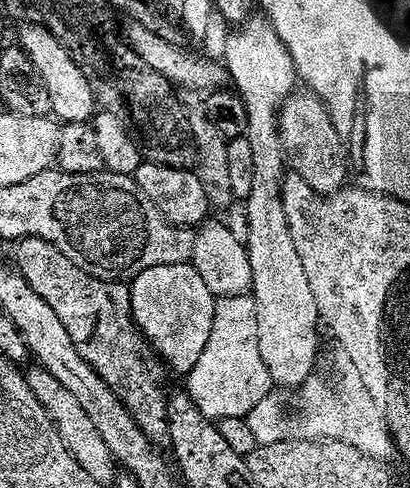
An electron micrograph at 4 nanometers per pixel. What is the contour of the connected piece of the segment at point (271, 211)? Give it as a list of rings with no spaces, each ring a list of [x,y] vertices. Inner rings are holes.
[[[253,17],[243,24],[237,33],[239,35],[232,36],[226,43],[224,66],[230,72],[232,87],[238,90],[238,95],[242,98],[243,105],[246,106],[246,131],[244,131],[244,137],[251,143],[252,160],[255,166],[252,193],[244,201],[244,207],[246,207],[246,235],[244,231],[244,242],[248,257],[252,261],[252,298],[256,305],[256,321],[259,322],[260,357],[264,357],[264,365],[268,365],[270,382],[275,388],[296,387],[296,389],[302,389],[305,382],[315,374],[316,369],[314,369],[314,366],[318,363],[318,327],[320,328],[320,316],[318,314],[318,306],[316,305],[316,297],[312,297],[312,285],[308,285],[308,273],[304,273],[304,265],[300,262],[300,253],[296,253],[296,241],[292,241],[292,229],[288,229],[288,216],[284,214],[282,180],[288,174],[288,160],[286,158],[286,150],[282,147],[282,134],[278,131],[278,116],[283,105],[286,104],[286,100],[295,94],[296,87],[294,87],[294,83],[297,84],[299,82],[298,70],[294,68],[294,62],[284,45],[284,41],[280,41],[280,37],[276,33],[274,26],[270,24],[269,19],[265,17]]]

